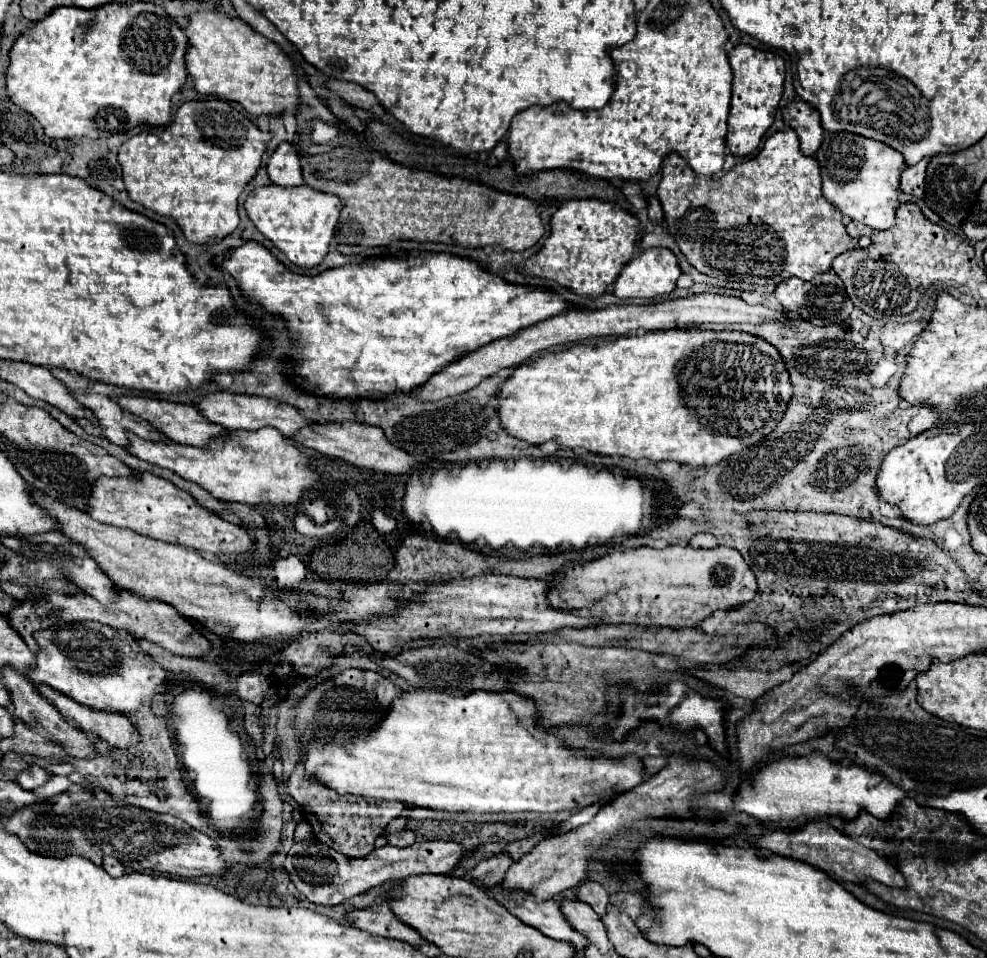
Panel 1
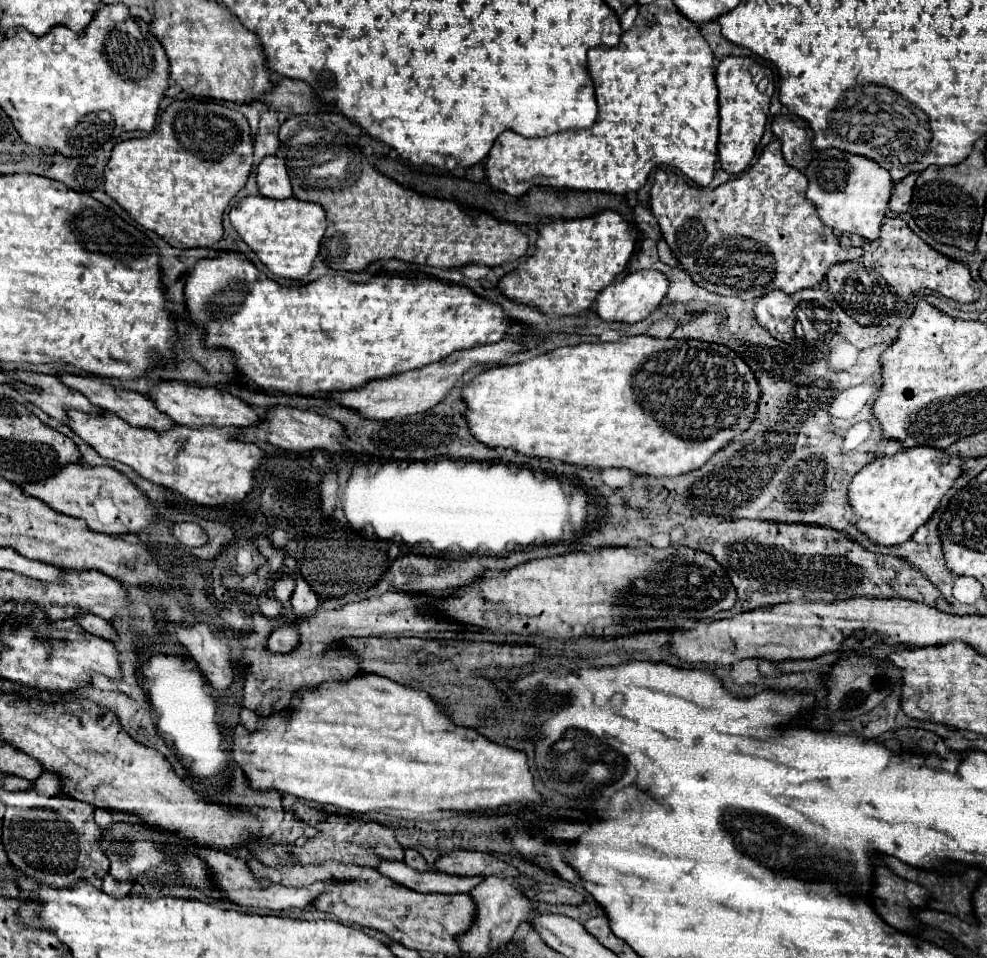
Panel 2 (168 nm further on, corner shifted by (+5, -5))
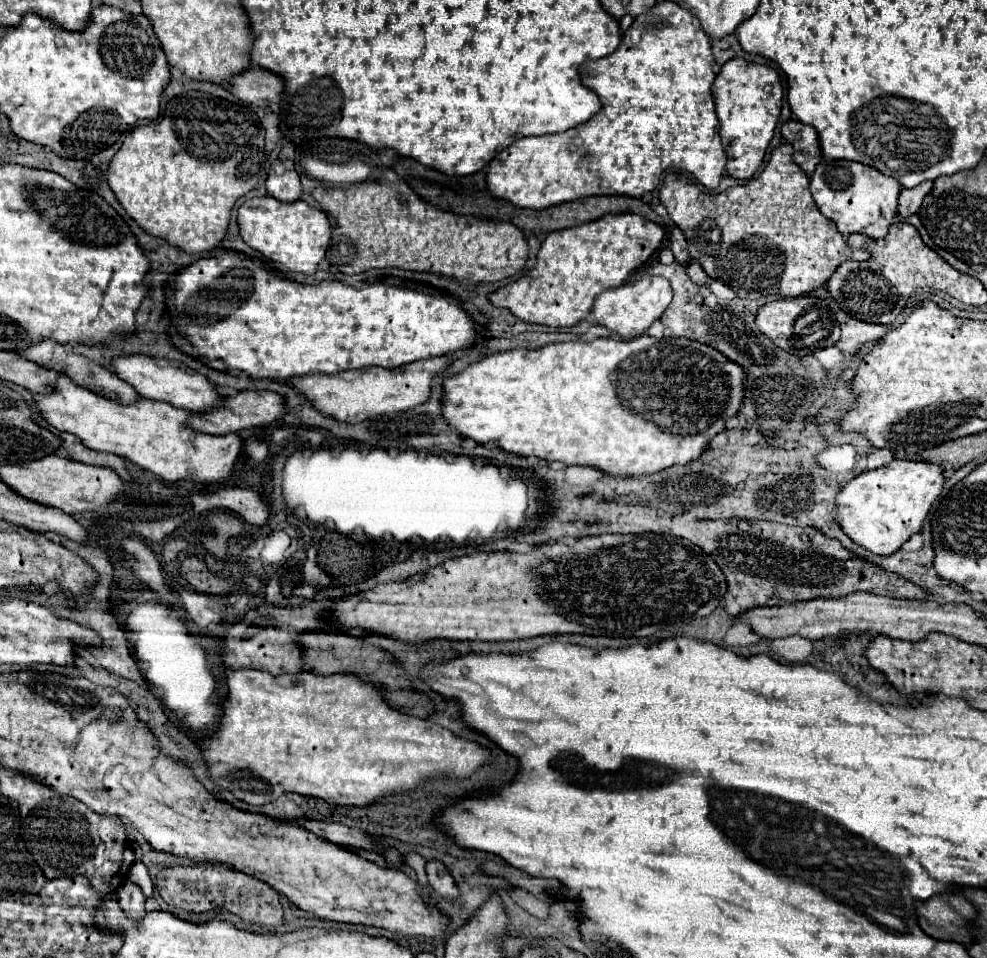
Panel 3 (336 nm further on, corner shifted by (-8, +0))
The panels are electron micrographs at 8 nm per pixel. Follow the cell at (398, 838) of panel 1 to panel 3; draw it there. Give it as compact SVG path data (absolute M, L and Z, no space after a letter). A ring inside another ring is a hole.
M437 860L433 862L427 862L427 876L429 876L429 886L441 896L445 898L447 902L455 902L459 900L459 890L455 886L455 880L453 876L445 870L445 866Z

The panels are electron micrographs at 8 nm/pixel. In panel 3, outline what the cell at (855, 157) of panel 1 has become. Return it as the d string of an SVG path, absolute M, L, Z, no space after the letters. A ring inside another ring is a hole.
M821 160L811 178L811 194L821 214L831 220L843 236L865 234L869 238L885 238L897 216L897 198L901 186L891 176L877 172L859 162Z

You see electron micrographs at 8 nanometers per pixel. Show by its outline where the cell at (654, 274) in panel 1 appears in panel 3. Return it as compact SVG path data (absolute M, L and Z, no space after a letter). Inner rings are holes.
M649 276L635 284L623 284L619 288L599 294L595 298L591 314L599 326L605 326L611 334L617 334L615 338L633 340L637 336L643 336L649 330L649 326L663 316L663 312L671 304L671 296L673 296L671 284L665 278Z

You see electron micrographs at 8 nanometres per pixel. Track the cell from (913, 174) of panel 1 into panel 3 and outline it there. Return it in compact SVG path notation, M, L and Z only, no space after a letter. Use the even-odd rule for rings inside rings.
M923 182L915 188L903 188L901 190L901 196L899 196L899 214L905 218L905 216L911 216L919 210L923 198L929 194L931 190L931 182Z

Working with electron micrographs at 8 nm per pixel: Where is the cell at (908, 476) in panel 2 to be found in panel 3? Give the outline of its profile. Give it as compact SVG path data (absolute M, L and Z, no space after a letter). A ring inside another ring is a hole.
M893 460L889 466L855 476L841 488L835 520L855 544L873 554L889 556L921 530L931 504L941 494L943 482L943 470L937 464Z

